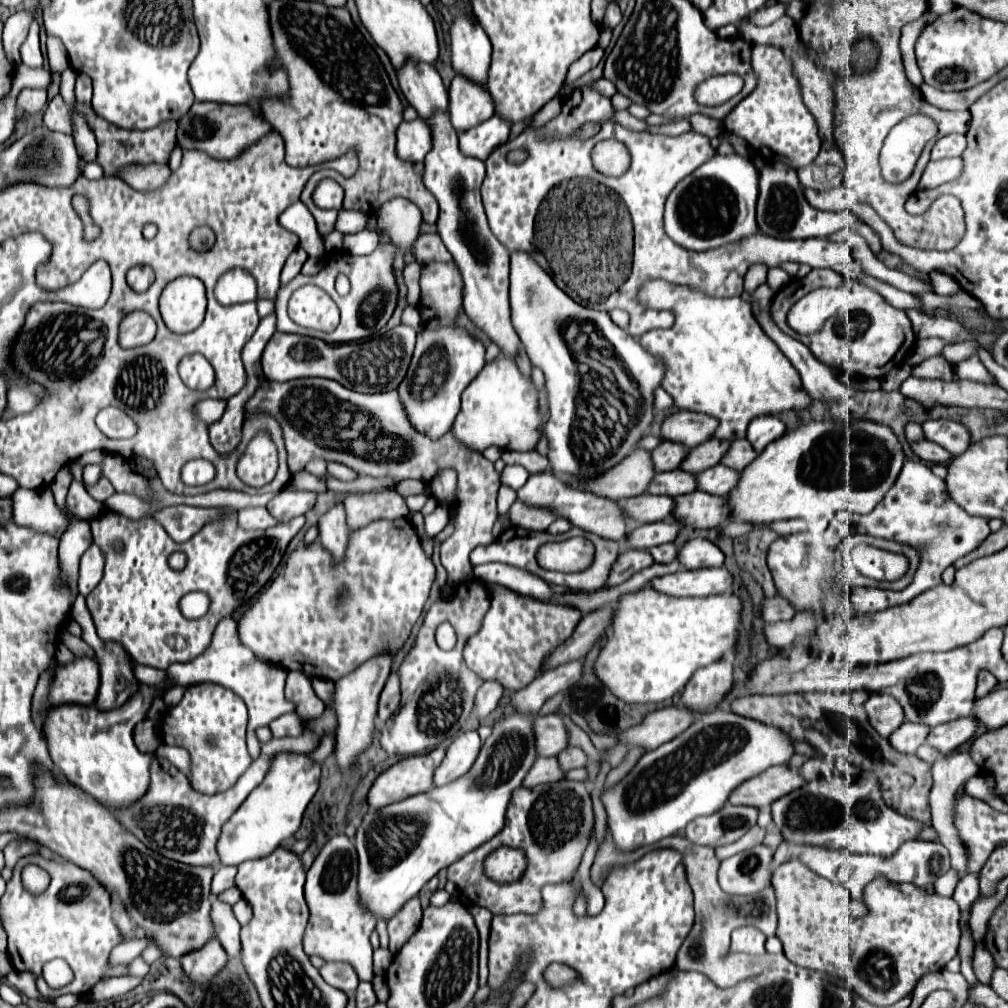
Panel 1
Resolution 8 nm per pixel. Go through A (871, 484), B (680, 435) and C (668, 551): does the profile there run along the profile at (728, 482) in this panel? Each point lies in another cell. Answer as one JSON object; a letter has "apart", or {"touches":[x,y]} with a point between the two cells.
{"A":{"touches":[735,485]},"B":"apart","C":"apart"}

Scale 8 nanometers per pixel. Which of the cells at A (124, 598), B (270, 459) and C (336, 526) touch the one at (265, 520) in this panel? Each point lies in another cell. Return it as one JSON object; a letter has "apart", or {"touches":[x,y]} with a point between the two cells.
{"A":{"touches":[251,529]},"B":"apart","C":"apart"}

